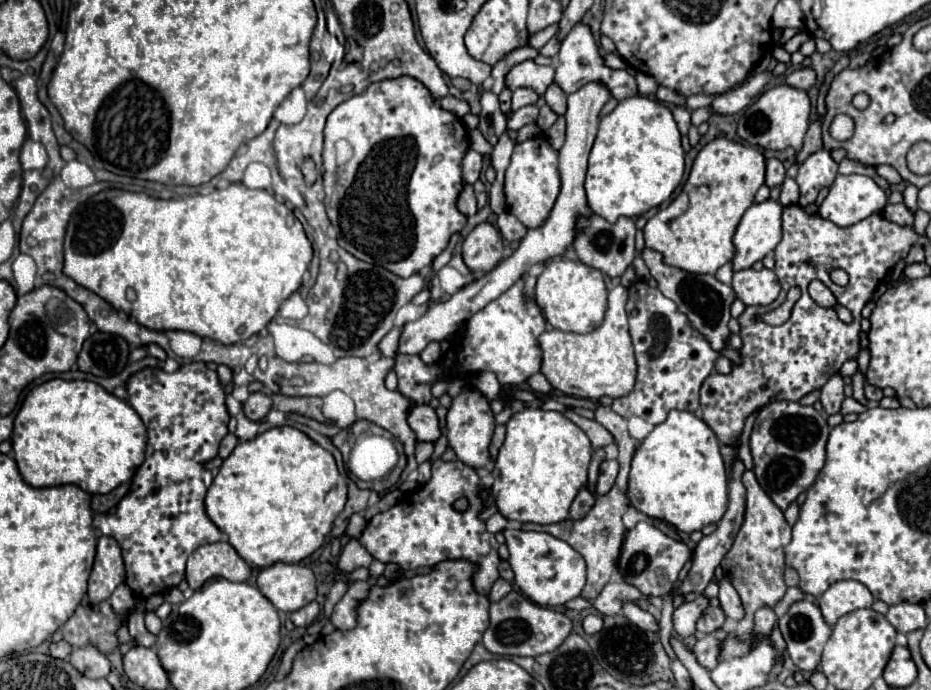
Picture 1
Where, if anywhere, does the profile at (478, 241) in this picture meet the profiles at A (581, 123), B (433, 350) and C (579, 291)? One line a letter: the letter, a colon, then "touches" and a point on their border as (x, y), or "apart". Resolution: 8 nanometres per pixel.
A: touches (493, 267)
B: apart
C: apart

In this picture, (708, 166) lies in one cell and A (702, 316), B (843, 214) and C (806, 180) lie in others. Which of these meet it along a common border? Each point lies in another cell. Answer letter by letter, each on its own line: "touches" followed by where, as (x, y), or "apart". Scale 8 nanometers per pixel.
A: touches (675, 265)
B: apart
C: apart

